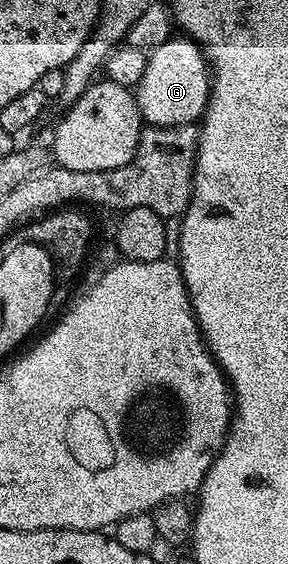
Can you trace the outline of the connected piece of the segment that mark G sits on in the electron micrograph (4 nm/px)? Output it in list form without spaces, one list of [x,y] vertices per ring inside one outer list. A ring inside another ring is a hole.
[[[173,36],[162,44],[151,47],[146,72],[142,74],[142,80],[138,80],[134,88],[141,119],[149,126],[190,126],[199,123],[208,106],[211,91],[212,71],[208,59],[205,58],[202,47],[187,36]]]

